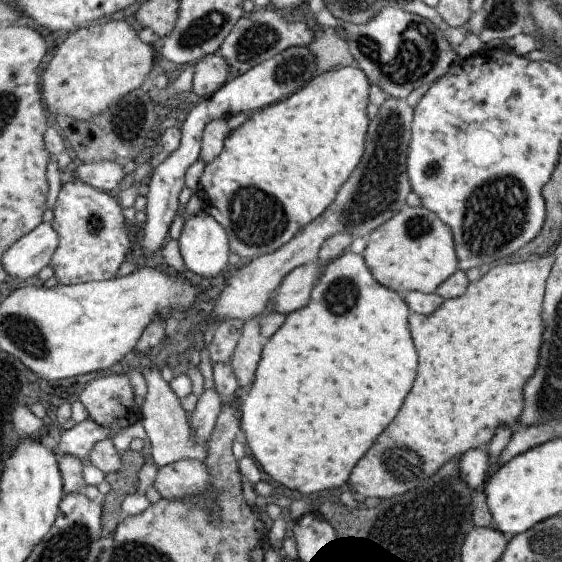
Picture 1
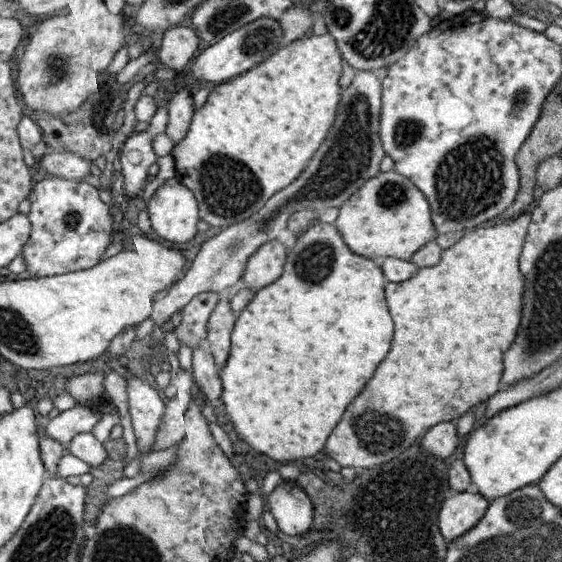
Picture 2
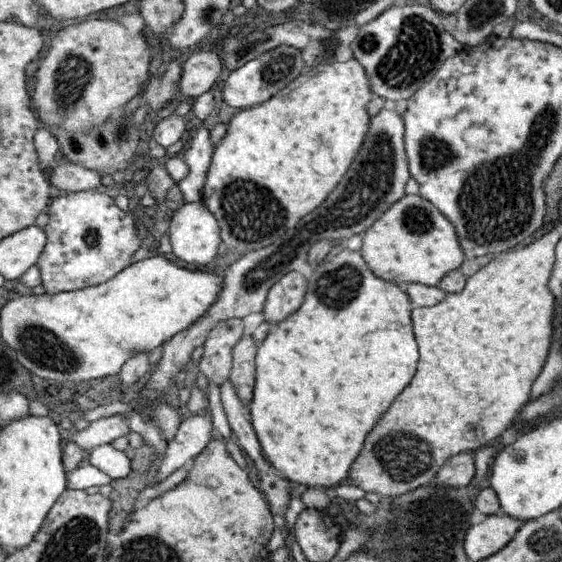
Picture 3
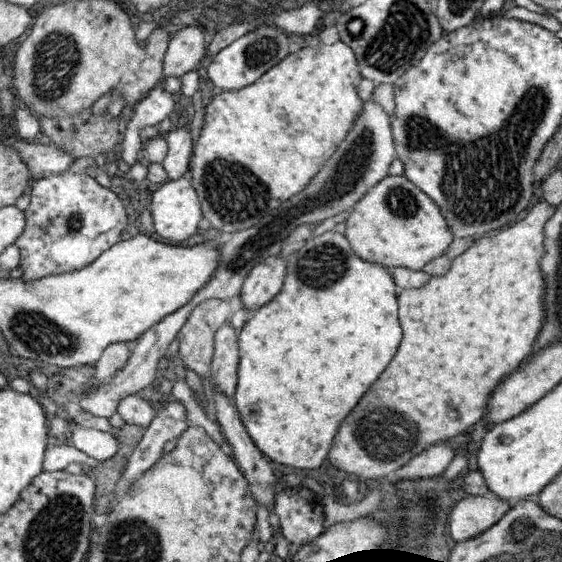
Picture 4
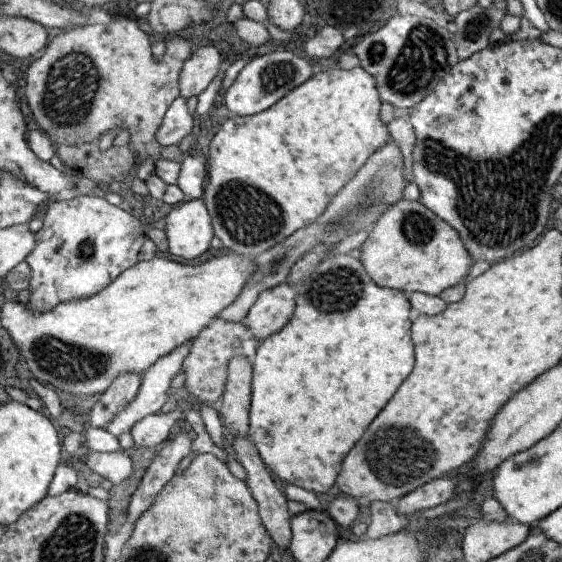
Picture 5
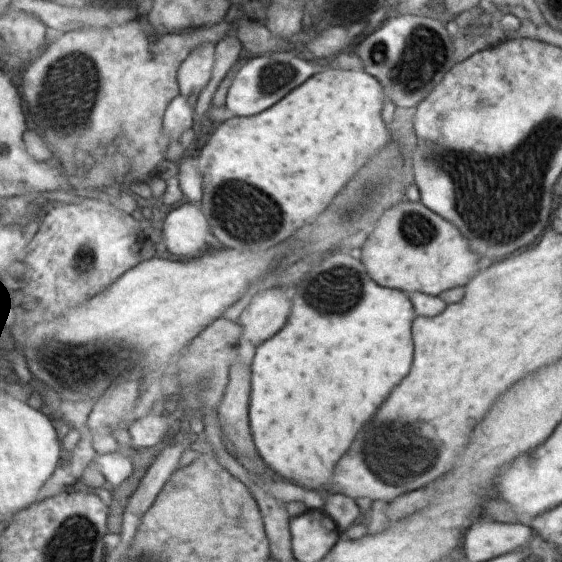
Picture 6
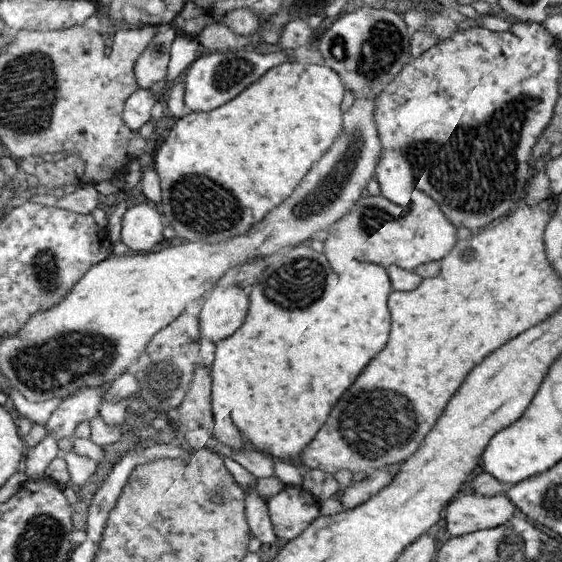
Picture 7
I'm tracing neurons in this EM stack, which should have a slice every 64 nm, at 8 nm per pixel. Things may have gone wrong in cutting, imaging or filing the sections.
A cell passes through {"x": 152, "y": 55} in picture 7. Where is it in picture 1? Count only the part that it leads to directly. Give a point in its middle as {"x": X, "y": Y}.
{"x": 211, "y": 75}

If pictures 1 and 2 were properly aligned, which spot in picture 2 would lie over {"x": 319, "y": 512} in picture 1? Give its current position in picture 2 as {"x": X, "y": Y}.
{"x": 297, "y": 481}

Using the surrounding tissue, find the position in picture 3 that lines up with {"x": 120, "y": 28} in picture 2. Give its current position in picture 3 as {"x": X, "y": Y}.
{"x": 145, "y": 54}

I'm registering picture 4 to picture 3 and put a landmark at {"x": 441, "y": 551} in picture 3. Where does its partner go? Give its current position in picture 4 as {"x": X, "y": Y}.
{"x": 424, "y": 533}

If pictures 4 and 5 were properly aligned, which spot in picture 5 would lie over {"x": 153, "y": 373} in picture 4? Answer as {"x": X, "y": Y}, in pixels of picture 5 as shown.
{"x": 167, "y": 395}

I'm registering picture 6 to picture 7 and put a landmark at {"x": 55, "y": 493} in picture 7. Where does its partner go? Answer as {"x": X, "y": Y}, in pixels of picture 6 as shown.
{"x": 90, "y": 496}

